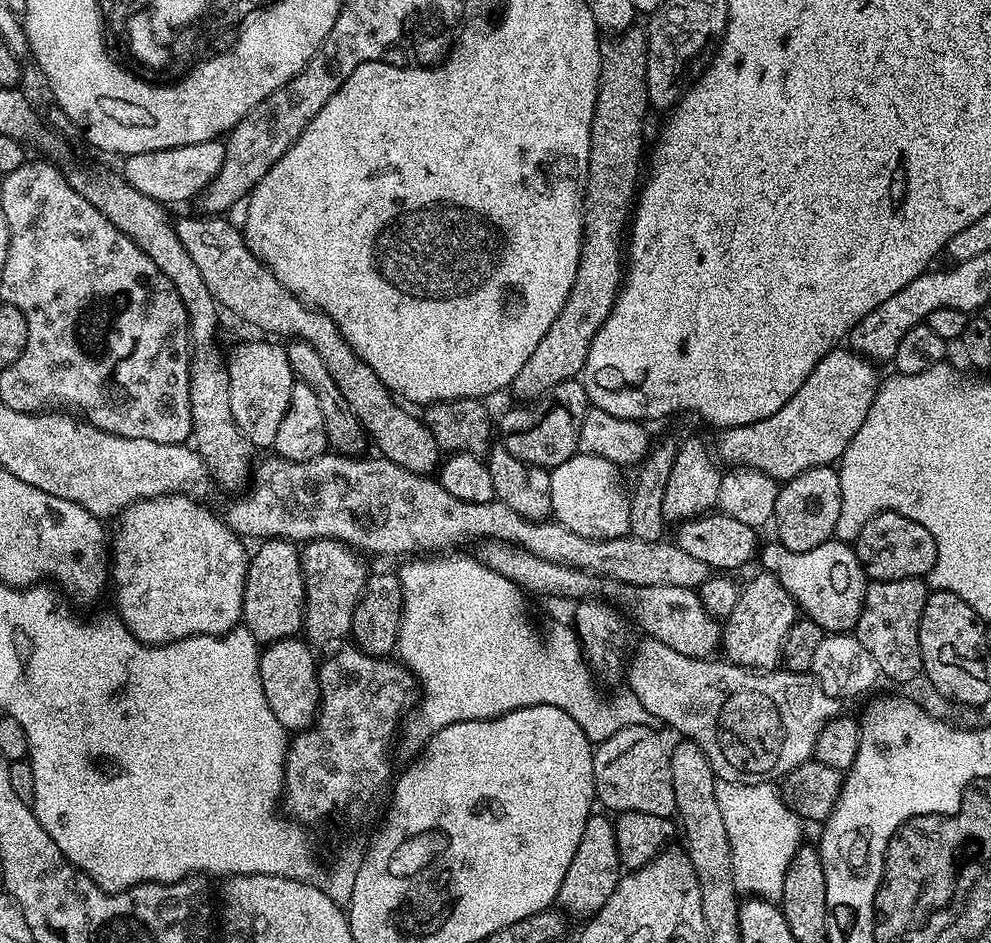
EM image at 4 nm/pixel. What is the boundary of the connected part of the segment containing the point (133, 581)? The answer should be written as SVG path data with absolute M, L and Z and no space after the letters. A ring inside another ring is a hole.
M183 494L155 496L149 500L135 500L132 505L119 513L115 521L116 533L110 536L110 580L116 583L116 608L124 625L144 644L169 644L191 636L225 636L231 628L241 623L244 614L244 587L248 578L249 549L244 549L245 541L237 536L223 519L220 520L199 499Z

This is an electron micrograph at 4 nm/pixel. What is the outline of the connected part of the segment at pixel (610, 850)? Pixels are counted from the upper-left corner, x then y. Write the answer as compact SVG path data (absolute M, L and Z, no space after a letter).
M607 815L604 816L589 816L586 830L582 830L582 842L578 842L578 850L574 850L574 859L570 862L566 878L562 878L562 886L556 895L559 907L569 917L580 916L583 912L599 912L606 898L614 894L620 881L622 869L620 855L616 849L616 828L613 821Z

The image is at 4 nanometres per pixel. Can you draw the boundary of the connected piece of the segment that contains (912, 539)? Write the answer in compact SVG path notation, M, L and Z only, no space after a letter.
M879 512L870 518L870 522L862 526L854 547L858 562L864 567L865 577L872 582L927 577L940 553L940 545L926 526L918 526L918 522L897 512Z

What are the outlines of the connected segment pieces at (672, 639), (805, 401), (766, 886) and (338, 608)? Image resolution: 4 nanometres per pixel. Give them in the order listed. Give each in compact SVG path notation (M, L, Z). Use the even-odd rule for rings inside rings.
M604 578L599 581L601 597L609 601L624 600L632 616L645 628L647 635L658 642L666 642L670 650L678 650L678 654L708 658L712 652L721 647L722 624L702 606L699 595L691 588L682 586L638 586L623 584L618 580ZM609 596L609 597L608 597Z
M847 347L833 348L814 366L810 378L798 386L794 398L778 414L770 414L762 422L723 429L720 441L714 444L715 455L728 466L753 468L777 482L793 480L811 468L835 465L850 438L866 422L866 414L870 414L876 389L882 383L881 377L876 377L876 368L873 361Z
M717 779L716 797L718 810L722 810L722 822L726 822L726 834L730 838L737 893L779 901L782 882L786 882L786 870L792 865L794 854L802 846L800 815L786 806L779 787L772 782L739 784Z
M327 538L309 540L303 545L300 552L300 566L304 570L304 627L302 632L306 637L307 643L313 649L321 650L320 648L328 647L328 649L331 649L333 646L349 639L352 630L352 615L358 606L360 595L368 585L368 577L370 575L369 569L364 569L363 562L355 554L357 555L349 545L339 540Z

